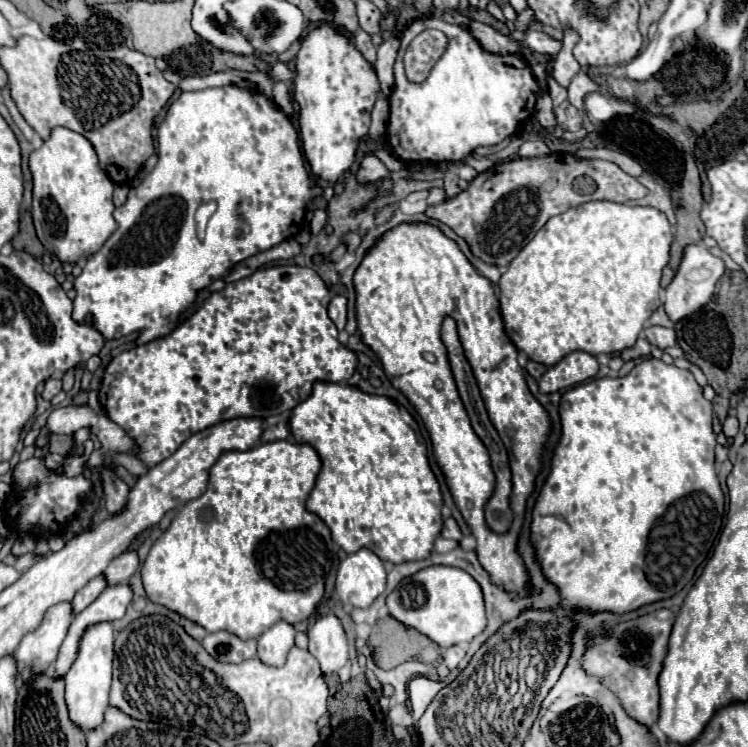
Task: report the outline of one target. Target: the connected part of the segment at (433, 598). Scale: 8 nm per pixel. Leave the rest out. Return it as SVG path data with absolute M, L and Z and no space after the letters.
M431 565L411 577L405 577L387 595L387 607L391 617L427 635L441 647L449 647L461 641L469 643L487 625L479 583L463 569L447 565Z

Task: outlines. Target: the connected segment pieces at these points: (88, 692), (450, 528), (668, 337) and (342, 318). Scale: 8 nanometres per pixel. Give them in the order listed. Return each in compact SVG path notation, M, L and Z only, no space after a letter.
M99 623L85 631L79 655L65 675L65 703L71 715L71 721L81 731L91 731L103 723L105 709L109 707L109 689L111 689L111 661L113 661L113 627L111 623Z
M447 517L447 519L443 521L441 537L445 537L445 539L455 539L455 541L461 539L461 531L459 531L459 527L457 527L457 523L455 523L453 517Z
M645 327L645 337L653 347L659 349L667 349L667 347L675 347L677 339L675 339L675 331L667 329L667 327Z
M337 295L337 297L331 299L329 317L331 317L331 321L335 323L335 327L339 331L345 329L345 323L347 323L347 299L343 295Z

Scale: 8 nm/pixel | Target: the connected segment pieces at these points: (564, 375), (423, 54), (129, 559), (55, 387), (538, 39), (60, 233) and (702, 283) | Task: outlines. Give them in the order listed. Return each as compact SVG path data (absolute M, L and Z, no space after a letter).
M575 351L563 357L557 365L549 367L543 377L539 379L539 391L541 393L555 393L569 389L577 383L583 383L587 379L593 379L599 371L599 363L593 355Z
M425 29L419 33L407 53L405 53L405 71L411 83L423 83L431 73L431 67L441 59L443 51L447 49L447 37L441 31Z
M125 551L123 555L115 557L109 567L103 571L103 577L107 579L107 585L119 585L127 583L127 579L139 569L139 559L135 551Z
M51 377L45 381L45 391L43 391L43 399L53 399L53 395L57 395L61 391L61 379L59 377Z
M529 29L521 41L521 47L527 47L531 51L537 51L537 53L549 53L549 55L557 55L559 49L561 49L561 43L559 41L553 41L549 35L541 33L541 31L535 31L535 29Z
M55 127L51 137L39 149L35 149L31 153L29 167L31 167L33 180L31 214L35 221L37 237L43 243L43 247L51 249L59 257L61 263L71 263L71 265L93 255L117 227L117 223L113 219L115 207L111 201L113 181L99 167L93 145L75 131L69 131L65 127Z
M689 245L685 249L685 255L683 255L683 261L679 265L675 279L665 289L663 307L665 307L665 313L669 315L669 319L673 323L679 323L679 319L685 319L687 315L691 315L695 311L701 311L707 305L707 299L711 299L711 295L715 293L715 285L723 277L725 271L727 271L727 267L725 267L723 259L711 255L709 249L705 249L703 245Z

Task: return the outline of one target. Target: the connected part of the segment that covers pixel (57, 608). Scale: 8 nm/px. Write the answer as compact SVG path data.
M57 603L47 611L43 623L35 631L27 633L13 653L13 659L19 665L17 679L23 683L35 679L35 675L47 673L51 663L55 663L61 641L73 621L71 603Z

